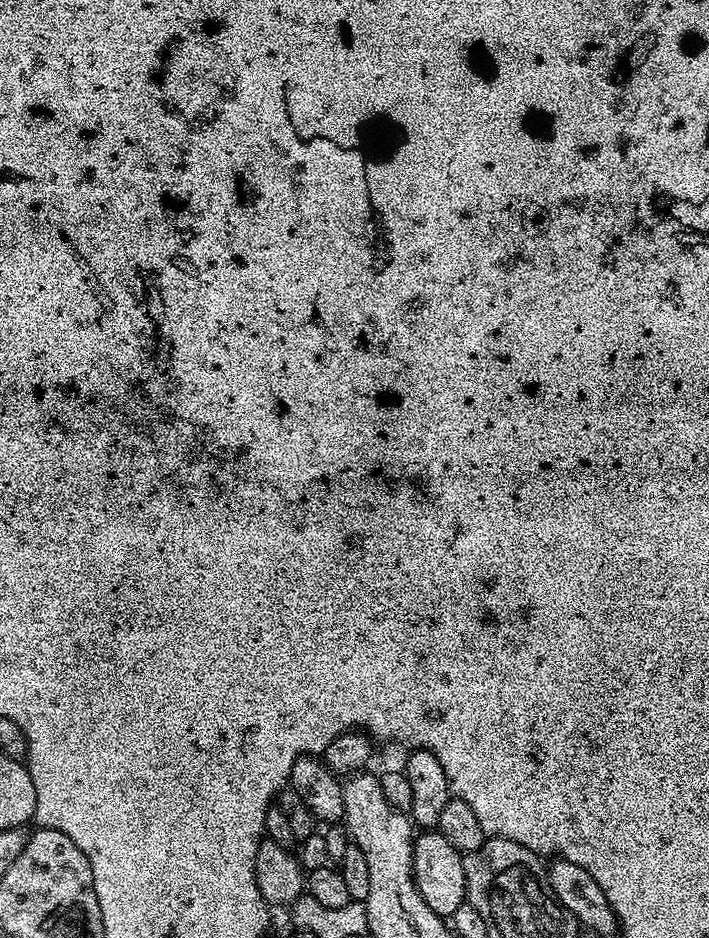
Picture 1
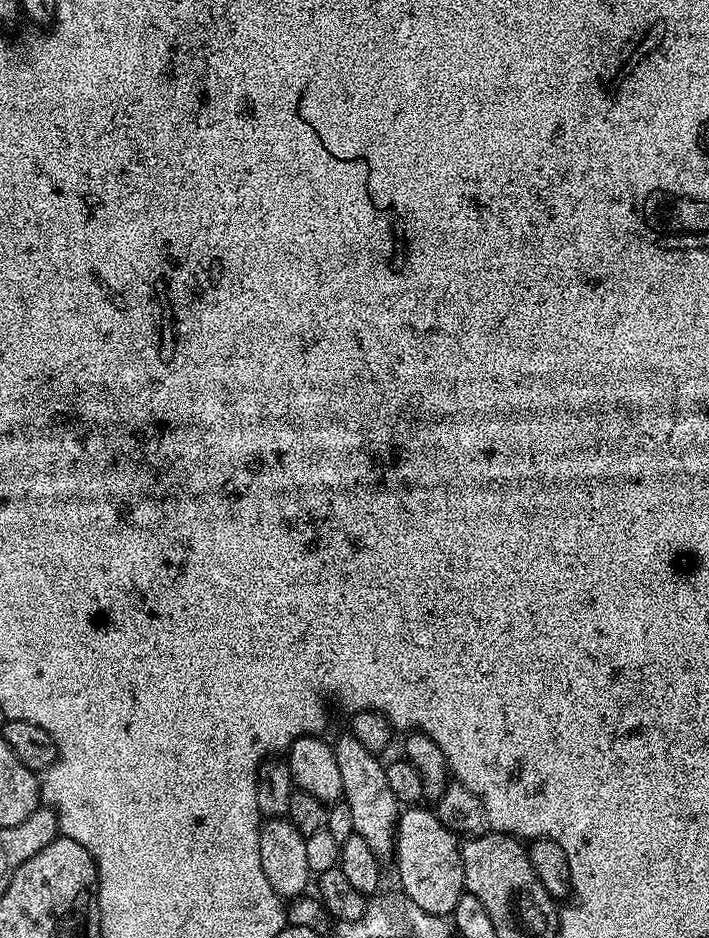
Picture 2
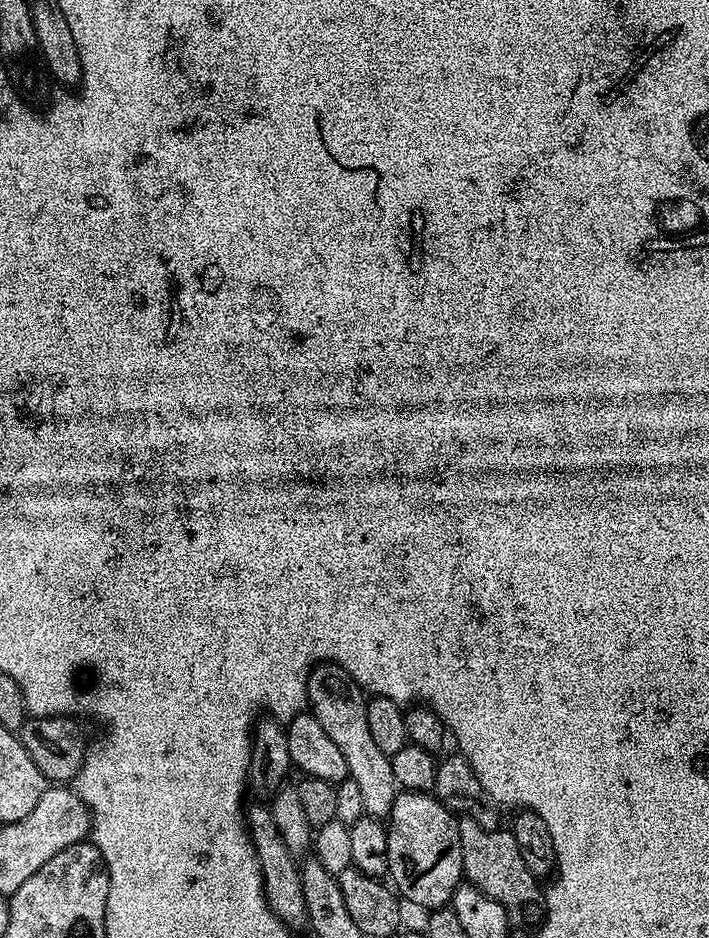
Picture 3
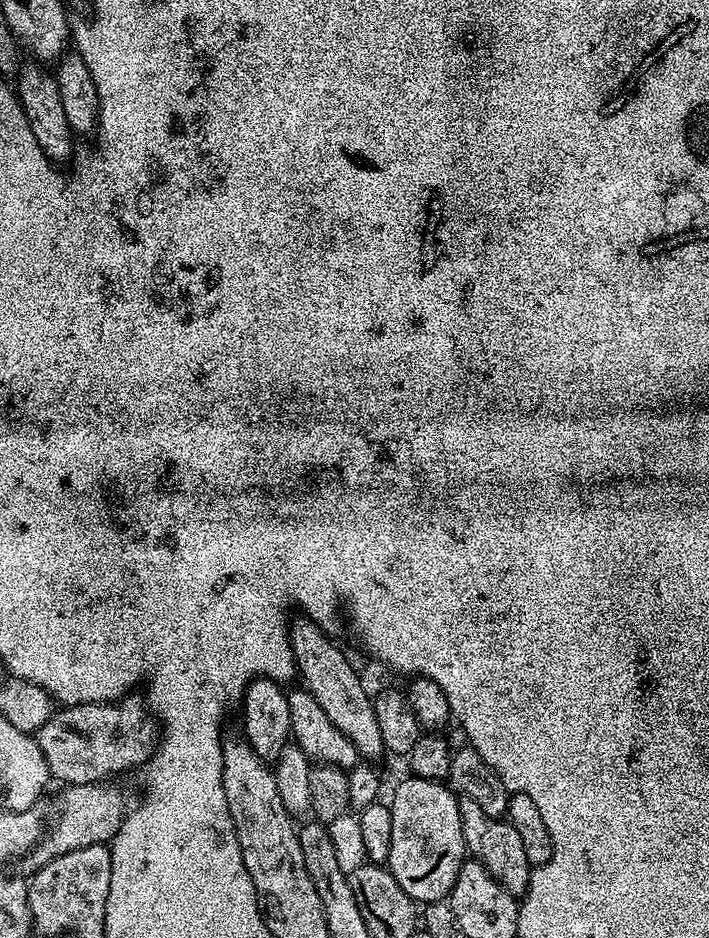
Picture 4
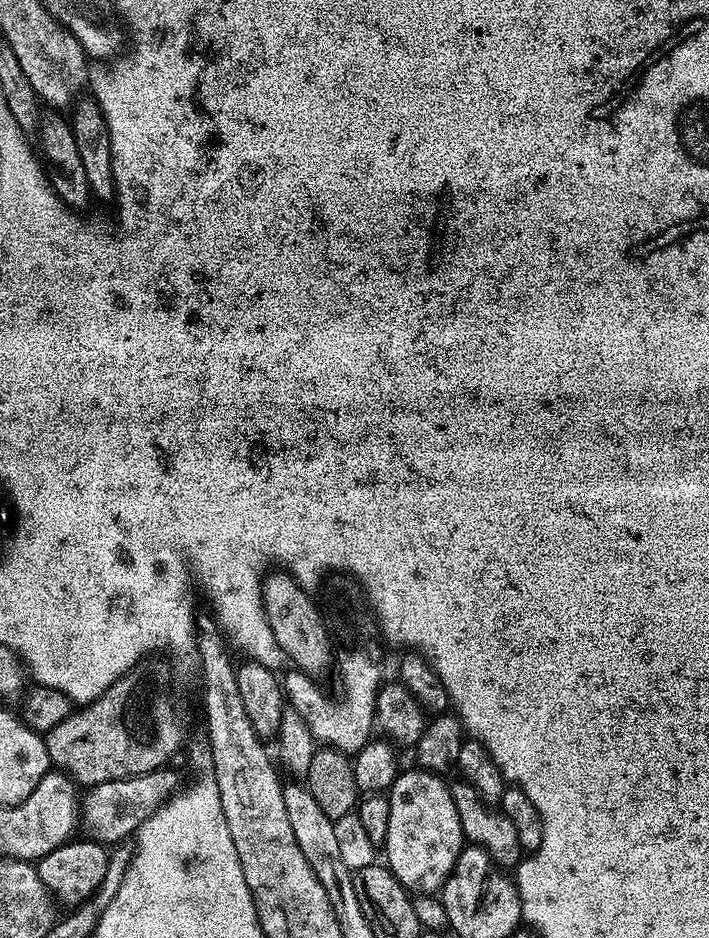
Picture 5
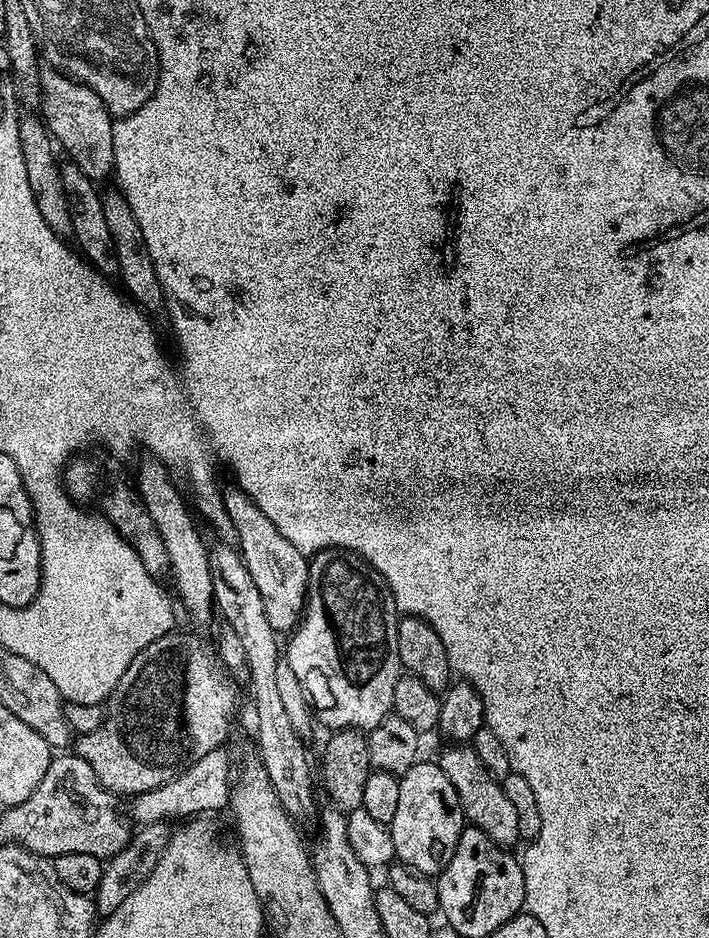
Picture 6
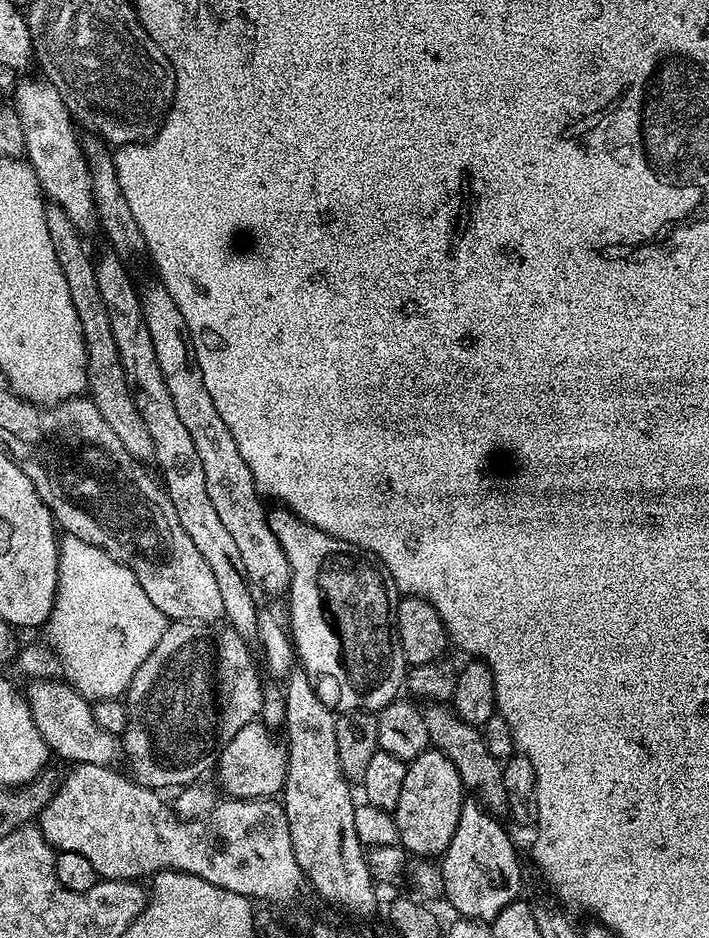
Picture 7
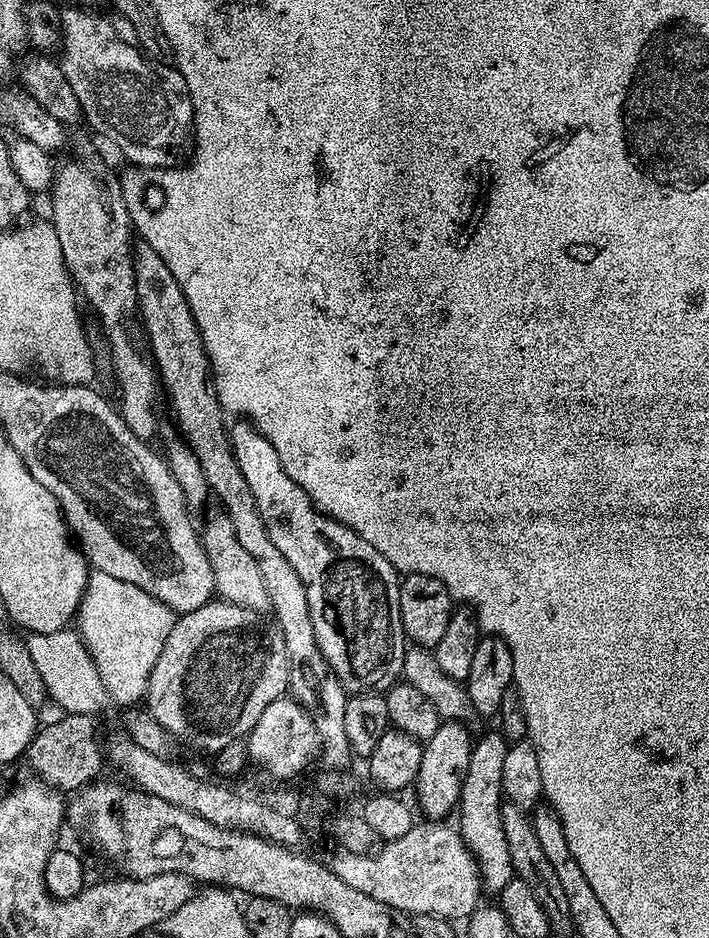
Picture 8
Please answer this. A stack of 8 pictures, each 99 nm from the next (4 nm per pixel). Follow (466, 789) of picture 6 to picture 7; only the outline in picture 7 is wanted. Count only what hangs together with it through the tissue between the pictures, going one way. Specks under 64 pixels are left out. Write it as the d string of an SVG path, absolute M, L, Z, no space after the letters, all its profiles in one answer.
M444 702L429 703L423 709L423 713L426 718L429 745L450 758L457 767L463 787L489 812L493 814L507 813L506 786L502 786L504 770L501 761L490 750L483 731L475 724L462 722L462 718L458 718L456 711Z

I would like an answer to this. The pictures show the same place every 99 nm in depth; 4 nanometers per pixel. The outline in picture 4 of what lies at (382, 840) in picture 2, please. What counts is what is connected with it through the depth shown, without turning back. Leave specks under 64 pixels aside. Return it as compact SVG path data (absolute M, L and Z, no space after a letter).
M300 618L291 625L288 634L288 645L296 656L296 671L299 679L304 679L303 691L309 692L322 706L326 718L342 732L356 747L357 757L368 762L376 762L379 756L385 755L382 733L378 730L378 718L374 718L372 709L373 697L368 696L356 668L344 657L344 652L336 648L334 641L321 628L317 628L311 620Z

